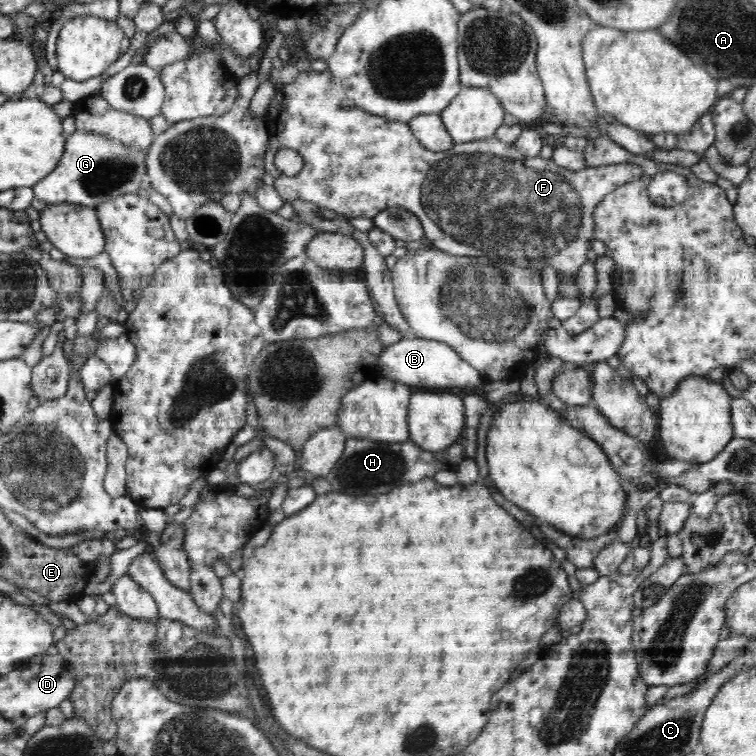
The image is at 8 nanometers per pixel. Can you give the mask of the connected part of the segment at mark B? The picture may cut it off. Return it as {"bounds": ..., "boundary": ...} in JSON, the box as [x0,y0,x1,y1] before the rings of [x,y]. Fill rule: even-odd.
{"bounds":[376,338,484,388],"boundary":[[[424,338],[408,339],[388,345],[378,356],[376,372],[408,386],[422,388],[478,386],[484,377],[470,363],[444,342]]]}

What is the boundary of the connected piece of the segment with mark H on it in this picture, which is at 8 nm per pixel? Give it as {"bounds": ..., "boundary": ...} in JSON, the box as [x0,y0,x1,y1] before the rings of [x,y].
{"bounds":[325,420,468,496],"boundary":[[[465,420],[461,437],[449,447],[446,447],[444,450],[439,450],[438,452],[424,450],[410,440],[406,442],[384,442],[370,439],[348,438],[342,456],[334,465],[334,469],[330,470],[330,473],[326,474],[325,477],[330,481],[334,492],[342,492],[342,494],[350,494],[350,496],[364,496],[364,494],[376,496],[376,494],[386,494],[386,492],[390,492],[390,490],[394,490],[394,488],[398,488],[398,486],[402,486],[402,484],[418,482],[418,480],[424,480],[424,478],[433,478],[436,473],[443,470],[456,472],[460,462],[468,458],[466,456],[464,442],[462,441],[464,440],[464,434],[466,434]]]}

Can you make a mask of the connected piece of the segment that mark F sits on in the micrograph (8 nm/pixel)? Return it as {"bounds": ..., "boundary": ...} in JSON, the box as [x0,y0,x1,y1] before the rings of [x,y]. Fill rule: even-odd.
{"bounds":[264,70,642,284],"boundary":[[[328,70],[323,72],[306,71],[300,73],[292,83],[282,85],[276,91],[267,108],[264,121],[269,130],[269,146],[264,155],[265,170],[273,176],[273,188],[284,199],[284,203],[294,204],[298,200],[306,203],[310,202],[318,207],[333,210],[339,217],[344,217],[345,219],[358,217],[374,219],[380,212],[388,208],[401,207],[412,212],[420,220],[424,228],[425,237],[433,243],[432,246],[447,254],[452,254],[453,256],[486,256],[490,260],[500,258],[500,260],[506,260],[506,262],[510,262],[514,266],[522,266],[528,270],[540,272],[543,267],[551,266],[558,272],[557,280],[559,282],[571,282],[572,284],[576,283],[579,269],[588,261],[588,250],[591,249],[595,238],[596,226],[593,217],[598,204],[603,202],[603,199],[611,192],[625,186],[628,182],[638,180],[642,176],[640,166],[629,164],[592,168],[584,167],[582,170],[573,171],[557,165],[551,158],[546,160],[546,158],[540,156],[534,158],[524,157],[513,143],[502,142],[495,134],[480,140],[453,144],[452,147],[443,151],[430,150],[420,144],[420,141],[414,136],[407,123],[390,121],[386,117],[370,114],[352,104],[351,100],[346,96],[342,85],[336,78],[333,78],[333,75]],[[282,148],[291,148],[303,158],[304,166],[300,169],[300,172],[292,176],[286,176],[276,168],[275,156],[278,154],[278,150],[282,150]]]}

